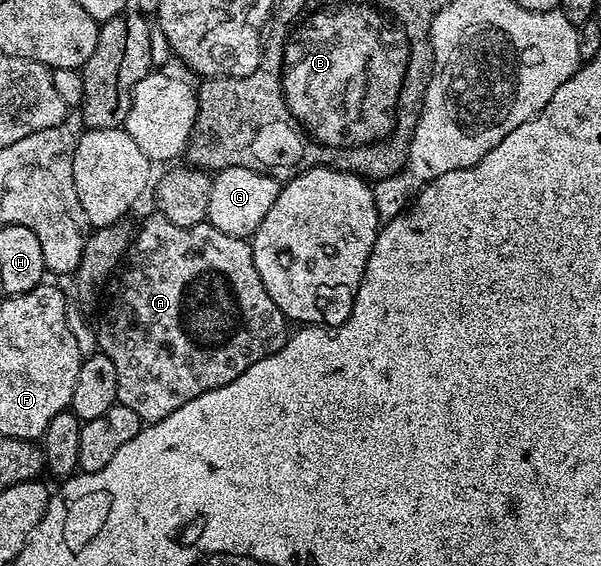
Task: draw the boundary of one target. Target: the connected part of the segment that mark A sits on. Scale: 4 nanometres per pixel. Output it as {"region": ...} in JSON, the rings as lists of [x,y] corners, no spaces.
{"region":[[[152,214],[141,224],[137,233],[132,233],[127,244],[127,251],[123,257],[123,267],[116,277],[117,289],[113,292],[113,301],[105,308],[101,321],[96,321],[97,347],[100,355],[111,358],[115,365],[115,382],[117,383],[117,403],[127,406],[127,410],[135,410],[142,422],[154,424],[167,414],[175,414],[179,406],[187,406],[191,398],[199,398],[211,390],[219,390],[219,386],[227,386],[243,374],[243,370],[251,370],[255,362],[275,354],[285,345],[287,339],[287,321],[285,315],[271,302],[271,294],[263,286],[263,278],[259,278],[259,270],[255,270],[255,258],[253,246],[249,240],[240,240],[231,234],[223,234],[223,230],[215,230],[211,223],[196,224],[190,228],[175,226],[167,217],[160,214]]]}

